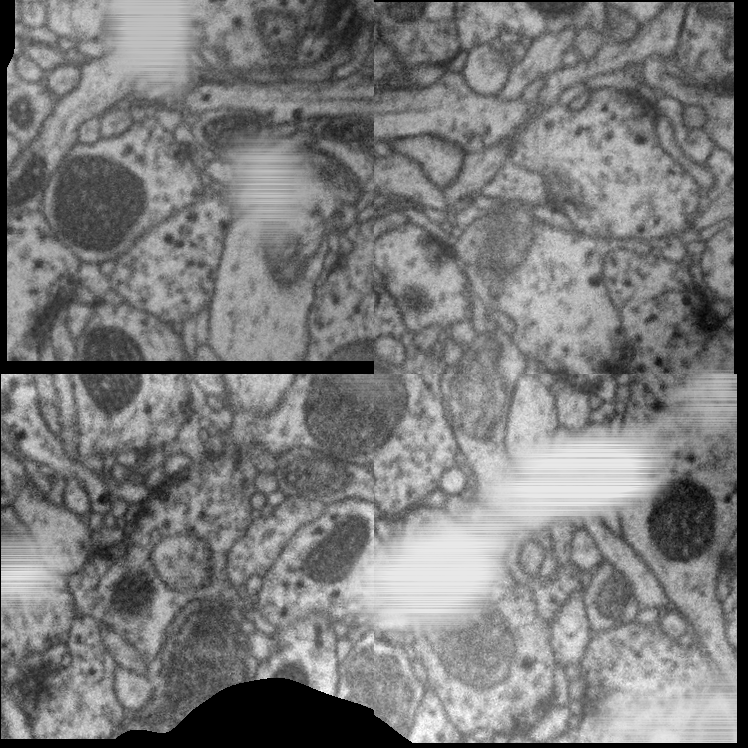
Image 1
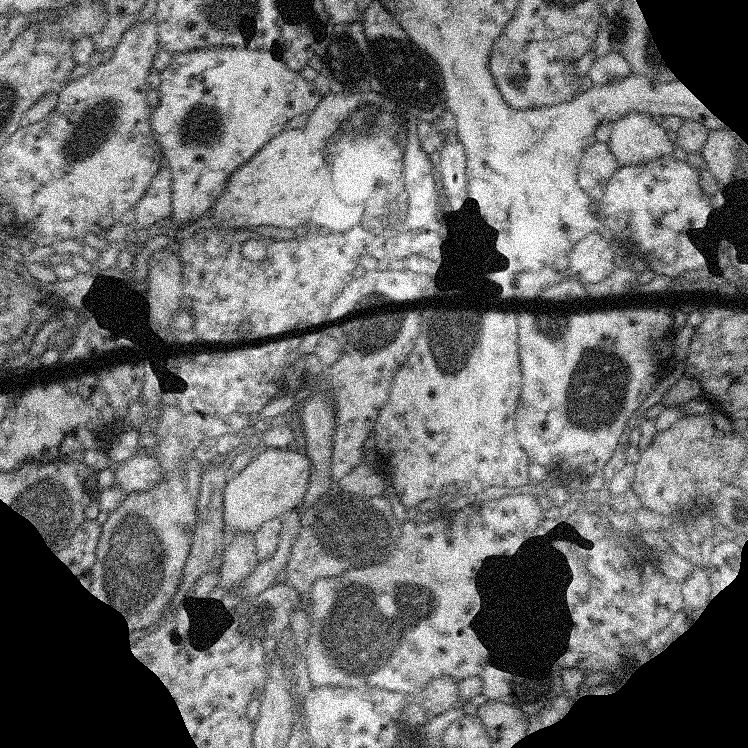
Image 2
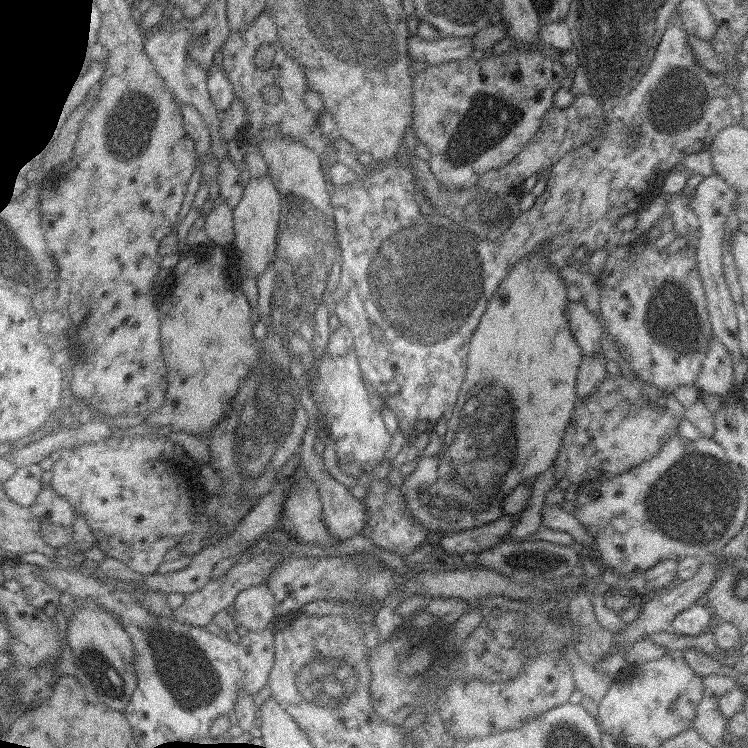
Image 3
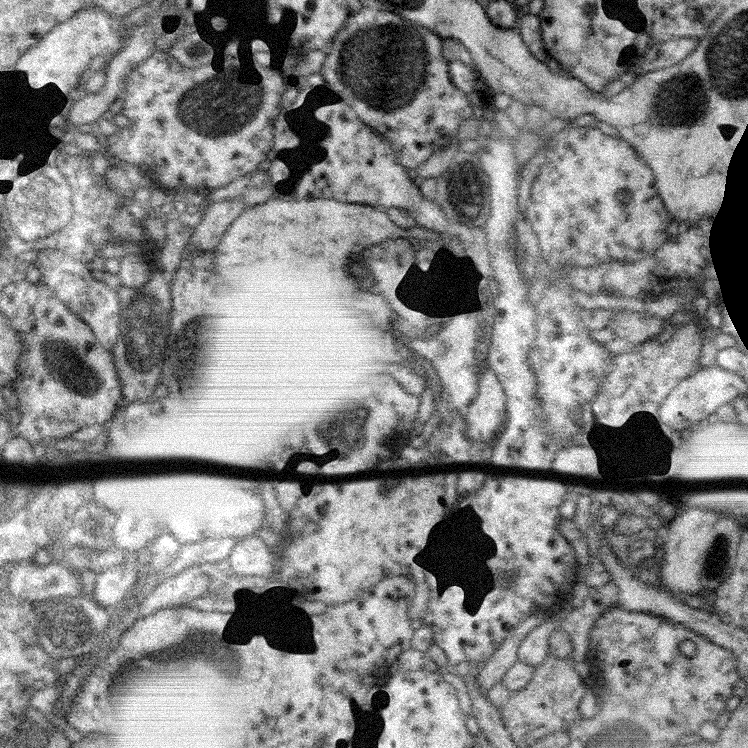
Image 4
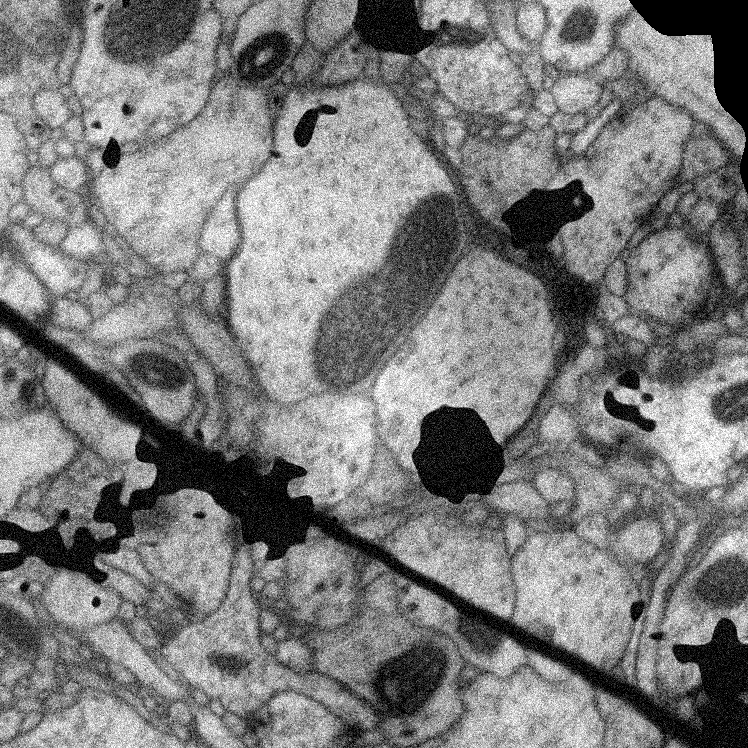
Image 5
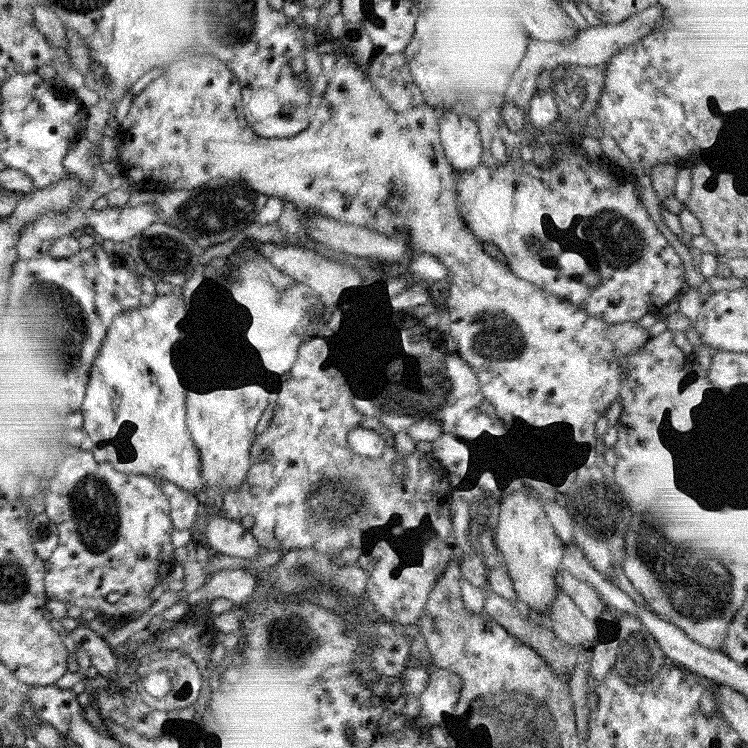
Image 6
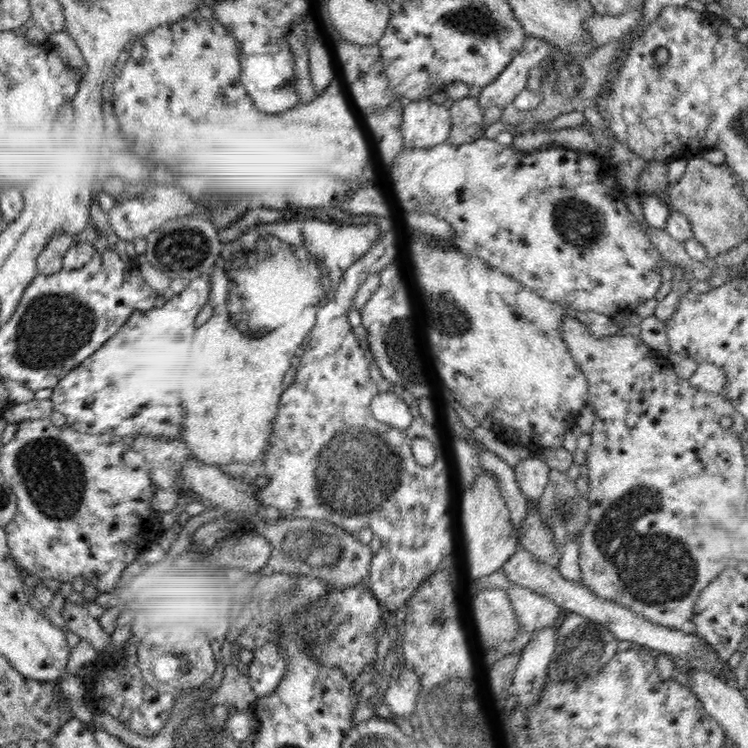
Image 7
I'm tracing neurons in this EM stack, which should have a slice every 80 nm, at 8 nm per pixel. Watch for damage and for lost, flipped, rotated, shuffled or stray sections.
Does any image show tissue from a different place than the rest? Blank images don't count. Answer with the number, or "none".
5

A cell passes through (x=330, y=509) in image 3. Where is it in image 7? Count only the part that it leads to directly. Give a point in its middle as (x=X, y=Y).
(x=269, y=286)

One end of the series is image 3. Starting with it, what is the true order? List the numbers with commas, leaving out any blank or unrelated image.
3, 1, 4, 7, 6, 2

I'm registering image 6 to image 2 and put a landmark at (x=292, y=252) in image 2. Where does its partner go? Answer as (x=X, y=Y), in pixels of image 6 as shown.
(x=280, y=421)

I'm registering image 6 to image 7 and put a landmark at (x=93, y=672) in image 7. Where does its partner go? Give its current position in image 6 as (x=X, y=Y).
(x=89, y=680)

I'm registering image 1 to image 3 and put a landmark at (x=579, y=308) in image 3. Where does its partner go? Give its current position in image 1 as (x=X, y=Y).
(x=204, y=383)

